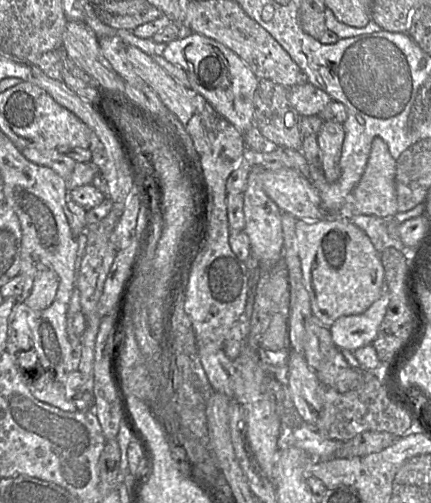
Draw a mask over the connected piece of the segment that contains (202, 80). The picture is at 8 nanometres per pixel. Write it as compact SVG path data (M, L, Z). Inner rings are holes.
M192 33L167 44L162 56L183 69L191 89L201 94L211 106L243 134L255 127L254 94L260 79L231 49L209 37Z

